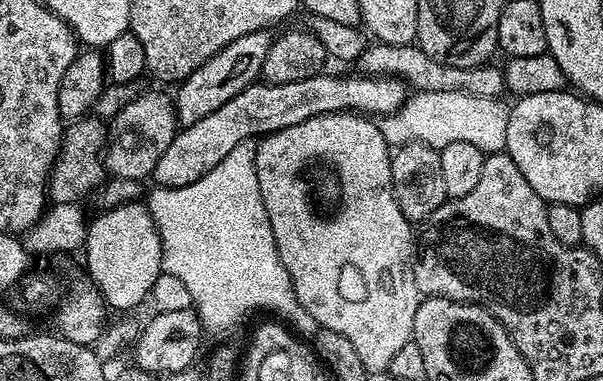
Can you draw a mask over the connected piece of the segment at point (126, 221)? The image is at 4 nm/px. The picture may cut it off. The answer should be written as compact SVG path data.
M140 201L119 204L114 208L104 209L95 220L88 223L83 254L87 264L86 272L94 285L100 290L110 309L129 310L141 302L146 301L151 286L156 278L161 276L164 264L162 262L162 240L159 238L158 228L148 207Z

